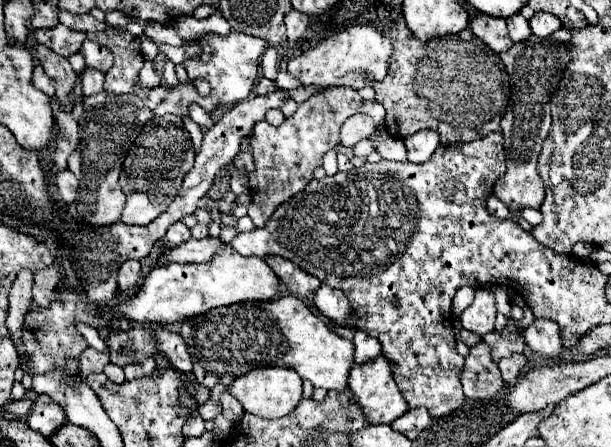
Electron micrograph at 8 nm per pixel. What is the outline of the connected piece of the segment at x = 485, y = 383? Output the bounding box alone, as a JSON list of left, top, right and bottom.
[461,344,503,400]

